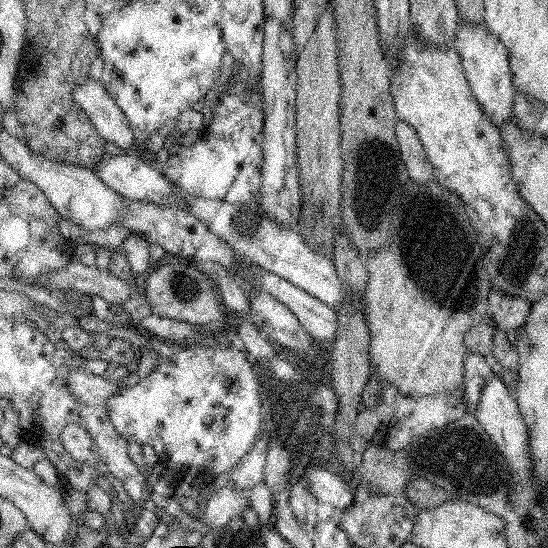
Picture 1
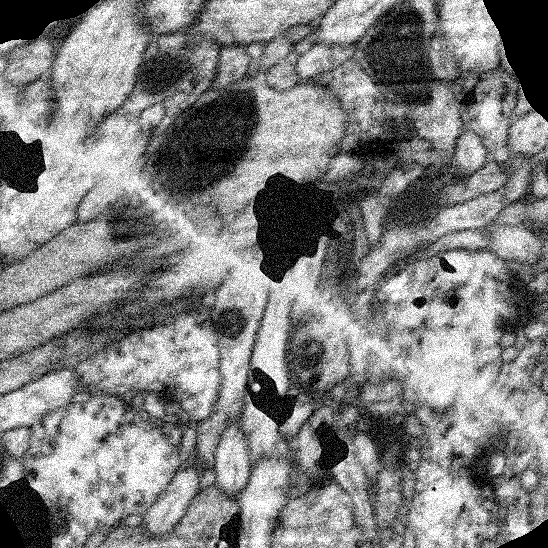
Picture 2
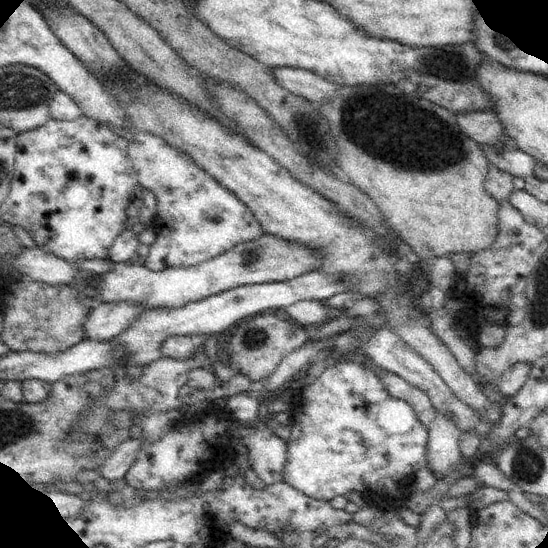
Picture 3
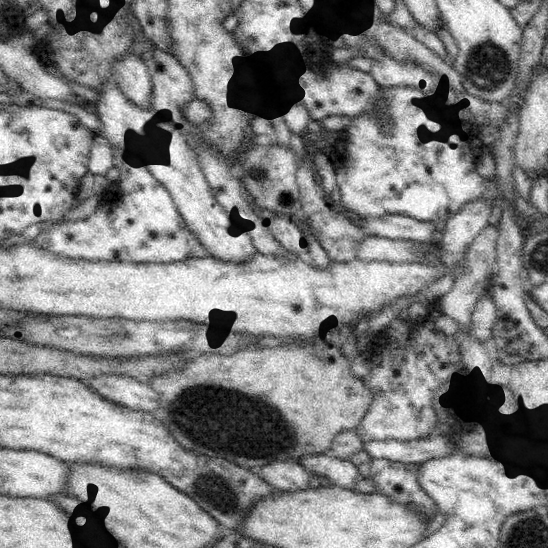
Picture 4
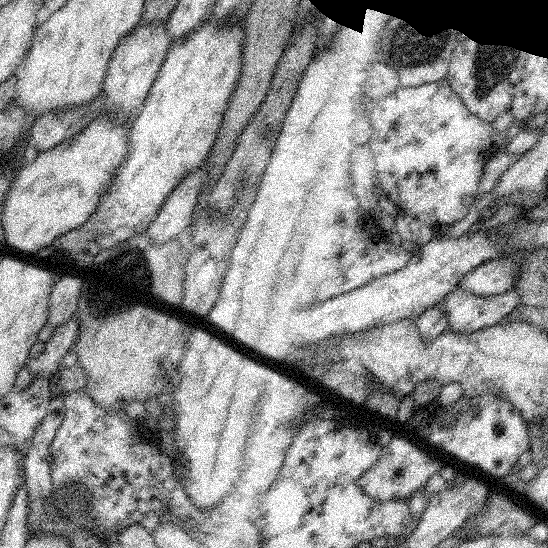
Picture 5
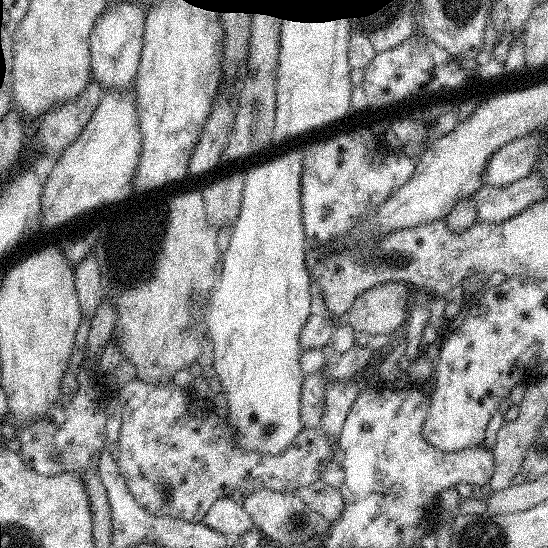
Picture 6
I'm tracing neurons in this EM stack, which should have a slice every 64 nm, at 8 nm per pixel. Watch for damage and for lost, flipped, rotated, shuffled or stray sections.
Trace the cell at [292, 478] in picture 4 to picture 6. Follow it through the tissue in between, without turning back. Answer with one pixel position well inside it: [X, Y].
[89, 290]

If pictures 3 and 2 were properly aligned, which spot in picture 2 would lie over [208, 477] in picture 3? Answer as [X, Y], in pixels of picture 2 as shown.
[416, 450]

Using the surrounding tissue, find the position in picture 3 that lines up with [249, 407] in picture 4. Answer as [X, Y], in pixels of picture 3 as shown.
[400, 150]

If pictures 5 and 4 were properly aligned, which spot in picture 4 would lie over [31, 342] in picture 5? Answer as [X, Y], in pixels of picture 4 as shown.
[322, 493]

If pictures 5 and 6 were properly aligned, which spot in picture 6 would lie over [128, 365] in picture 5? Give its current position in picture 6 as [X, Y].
[167, 341]

